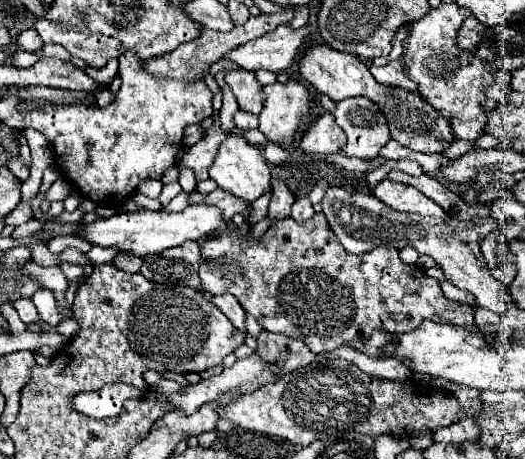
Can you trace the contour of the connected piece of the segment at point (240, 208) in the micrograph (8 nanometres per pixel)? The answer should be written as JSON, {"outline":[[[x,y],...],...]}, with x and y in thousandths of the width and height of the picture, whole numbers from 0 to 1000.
{"outline":[[[406,414],[398,423],[383,423],[383,418],[364,418],[360,427],[364,444],[410,444],[425,458],[425,471],[440,479],[444,466],[474,466],[478,462],[478,444],[463,440],[459,431],[444,431],[444,423],[436,423],[432,414]]]}

